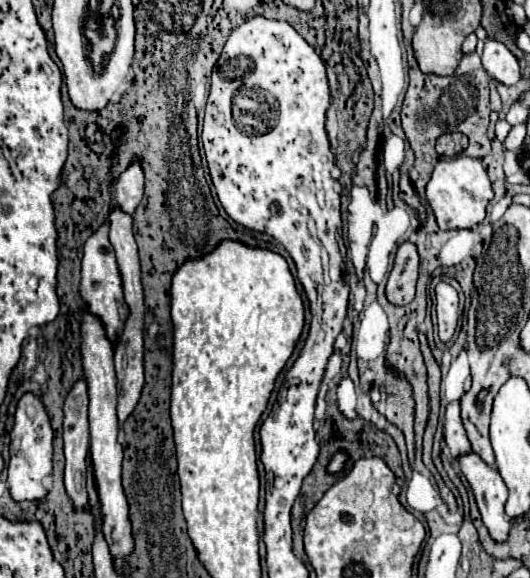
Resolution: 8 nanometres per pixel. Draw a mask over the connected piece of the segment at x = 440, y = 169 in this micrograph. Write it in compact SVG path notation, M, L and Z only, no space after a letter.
M454 157L438 161L434 173L426 185L426 199L432 207L436 223L442 231L448 229L474 229L486 215L486 207L492 201L494 193L486 175L486 167L480 159L472 157Z

